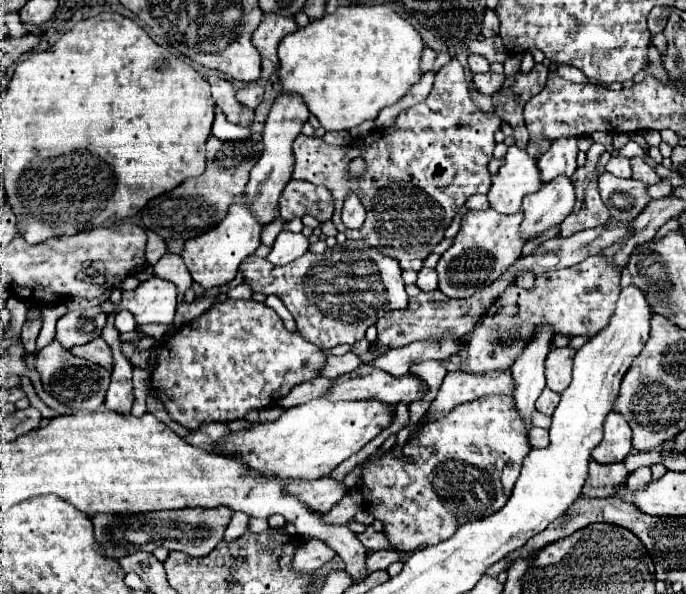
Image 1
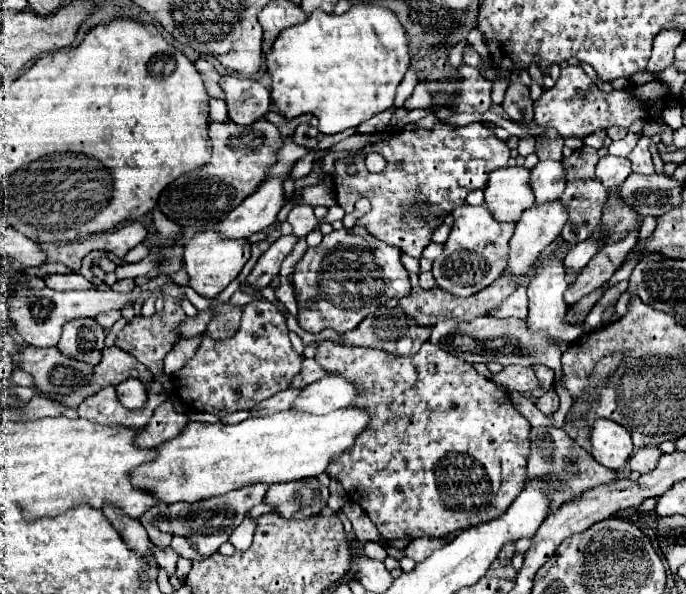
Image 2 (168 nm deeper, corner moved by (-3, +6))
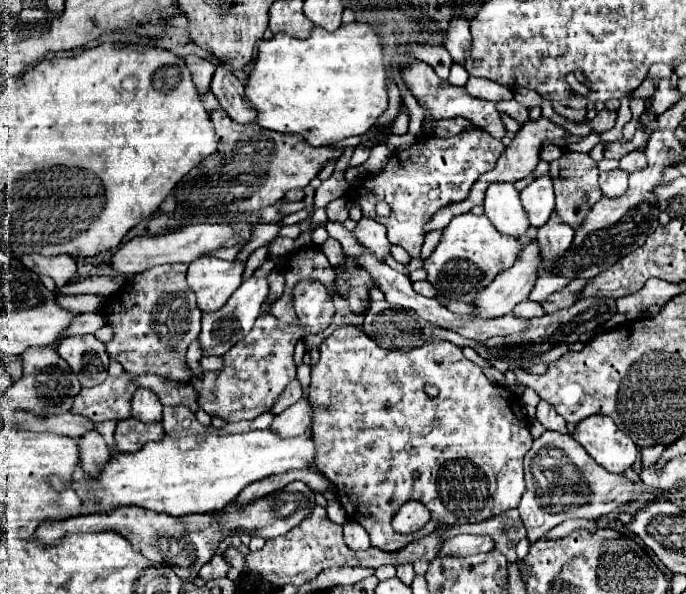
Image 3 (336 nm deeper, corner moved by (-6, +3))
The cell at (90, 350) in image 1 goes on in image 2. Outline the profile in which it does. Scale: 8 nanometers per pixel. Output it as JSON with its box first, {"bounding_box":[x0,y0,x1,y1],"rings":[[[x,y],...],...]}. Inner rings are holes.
{"bounding_box":[68,346,154,404],"rings":[[[116,346],[104,348],[102,362],[94,368],[92,384],[84,386],[82,390],[76,390],[68,398],[76,398],[78,404],[80,404],[88,396],[100,392],[102,388],[106,388],[106,386],[118,386],[120,382],[124,382],[128,378],[138,378],[142,382],[152,382],[154,380],[152,372],[148,372],[148,368],[144,368],[144,364],[142,364],[142,370],[140,370],[140,362],[134,356],[128,356],[124,350],[120,350]]]}

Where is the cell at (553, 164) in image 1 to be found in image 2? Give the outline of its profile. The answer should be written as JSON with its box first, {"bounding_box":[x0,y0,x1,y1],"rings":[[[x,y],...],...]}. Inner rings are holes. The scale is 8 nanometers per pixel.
{"bounding_box":[530,160,566,204],"rings":[[[552,160],[538,162],[530,172],[530,184],[532,184],[536,204],[558,200],[566,188],[562,162],[552,162]]]}

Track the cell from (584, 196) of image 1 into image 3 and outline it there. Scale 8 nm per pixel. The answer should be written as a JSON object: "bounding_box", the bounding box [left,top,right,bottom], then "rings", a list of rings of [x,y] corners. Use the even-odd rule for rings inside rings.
{"bounding_box":[549,151,603,229],"rings":[[[565,151],[557,161],[551,163],[549,173],[555,183],[555,197],[557,197],[557,215],[563,223],[567,223],[571,229],[579,229],[591,207],[603,197],[597,177],[599,169],[597,163],[591,159],[589,153],[573,153]]]}

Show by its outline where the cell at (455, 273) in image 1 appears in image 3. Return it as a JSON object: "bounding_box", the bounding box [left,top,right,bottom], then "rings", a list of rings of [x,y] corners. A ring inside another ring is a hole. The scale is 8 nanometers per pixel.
{"bounding_box":[425,213,519,303],"rings":[[[463,213],[459,217],[453,217],[451,223],[443,229],[443,237],[437,249],[425,261],[427,281],[437,289],[439,295],[447,299],[473,303],[481,289],[485,289],[491,279],[499,275],[499,271],[515,263],[515,255],[519,255],[519,251],[519,239],[499,233],[485,215]]]}

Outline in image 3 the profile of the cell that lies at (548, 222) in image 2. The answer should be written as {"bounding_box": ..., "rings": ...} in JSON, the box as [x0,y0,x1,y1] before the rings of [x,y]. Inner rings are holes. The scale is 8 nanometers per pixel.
{"bounding_box":[475,239,541,317],"rings":[[[531,239],[513,267],[501,271],[489,287],[485,287],[479,297],[475,299],[477,311],[481,317],[501,317],[511,313],[511,309],[525,301],[539,277],[539,261],[541,261],[541,247],[537,239]]]}

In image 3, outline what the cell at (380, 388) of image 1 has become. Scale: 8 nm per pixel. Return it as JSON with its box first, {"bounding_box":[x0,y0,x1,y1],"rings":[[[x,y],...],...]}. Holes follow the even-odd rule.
{"bounding_box":[271,399,317,437],"rings":[[[299,399],[291,407],[287,407],[283,413],[275,415],[271,429],[279,431],[281,435],[287,435],[287,437],[301,435],[307,431],[307,427],[311,427],[315,411],[317,411],[317,407],[309,399]]]}

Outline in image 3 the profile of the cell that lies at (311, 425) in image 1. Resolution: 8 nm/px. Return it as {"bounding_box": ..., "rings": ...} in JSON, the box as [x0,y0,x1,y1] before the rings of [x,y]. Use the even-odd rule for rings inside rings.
{"bounding_box":[73,429,317,517],"rings":[[[261,429],[261,431],[249,431],[249,433],[235,433],[235,435],[213,435],[213,433],[199,433],[199,435],[187,435],[177,439],[161,439],[145,443],[143,449],[135,453],[119,453],[117,457],[109,459],[103,473],[97,479],[87,477],[87,485],[73,483],[75,491],[79,491],[79,497],[83,501],[81,513],[87,511],[109,511],[121,505],[137,505],[143,509],[151,509],[157,513],[167,513],[173,517],[183,517],[191,513],[209,513],[209,511],[221,511],[225,509],[241,489],[247,485],[261,481],[269,475],[287,473],[293,469],[309,469],[315,463],[317,457],[317,443],[313,435],[297,435],[297,437],[281,437],[277,431]]]}

